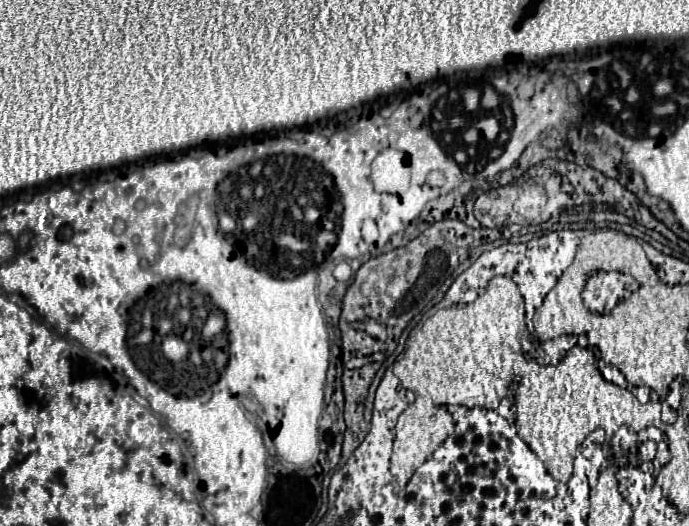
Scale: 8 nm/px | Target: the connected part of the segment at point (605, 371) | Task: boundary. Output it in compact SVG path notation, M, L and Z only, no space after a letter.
M604 365L601 369L603 377L622 388L627 388L631 391L631 385L626 381L625 377L614 366Z

